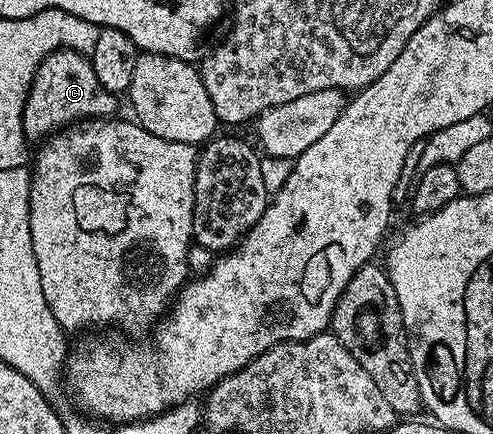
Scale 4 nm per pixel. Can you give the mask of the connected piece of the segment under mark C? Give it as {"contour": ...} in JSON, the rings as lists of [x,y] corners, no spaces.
{"contour":[[[73,49],[54,50],[35,70],[23,109],[23,133],[28,139],[43,140],[80,120],[110,118],[116,113],[119,101],[97,80],[88,55]]]}

